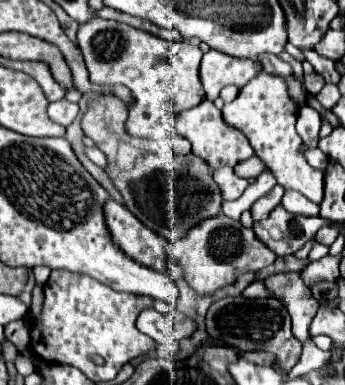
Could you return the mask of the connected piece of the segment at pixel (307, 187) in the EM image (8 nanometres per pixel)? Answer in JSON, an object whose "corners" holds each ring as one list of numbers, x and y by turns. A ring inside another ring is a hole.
{"corners":[[260,70,256,78,252,78,246,86,240,88,234,102,224,104,222,108,224,122,244,132,244,136,256,150,256,156,262,158,262,162,274,174,282,188,302,192,308,200,320,204,320,200,324,198,324,174,320,170,314,170,304,158,302,140,294,128,296,116,298,104,290,98,286,80,282,76,266,74,264,70]]}

